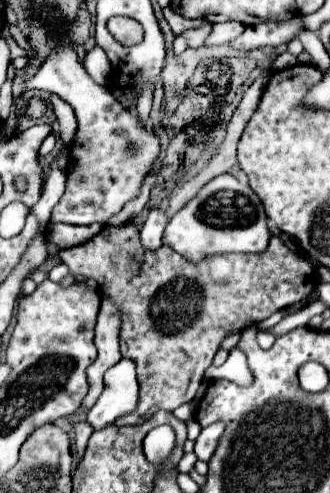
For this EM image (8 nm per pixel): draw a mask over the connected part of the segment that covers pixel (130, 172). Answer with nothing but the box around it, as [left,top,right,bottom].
[24,32,160,224]

